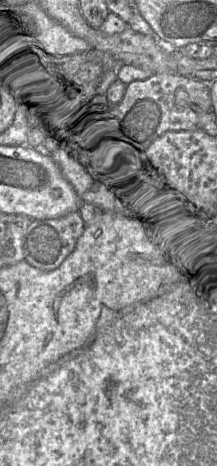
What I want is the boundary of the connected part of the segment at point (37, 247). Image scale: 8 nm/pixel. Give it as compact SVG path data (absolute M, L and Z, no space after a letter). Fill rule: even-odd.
M79 211L63 217L33 220L24 239L24 260L42 270L57 269L76 247L86 223Z

